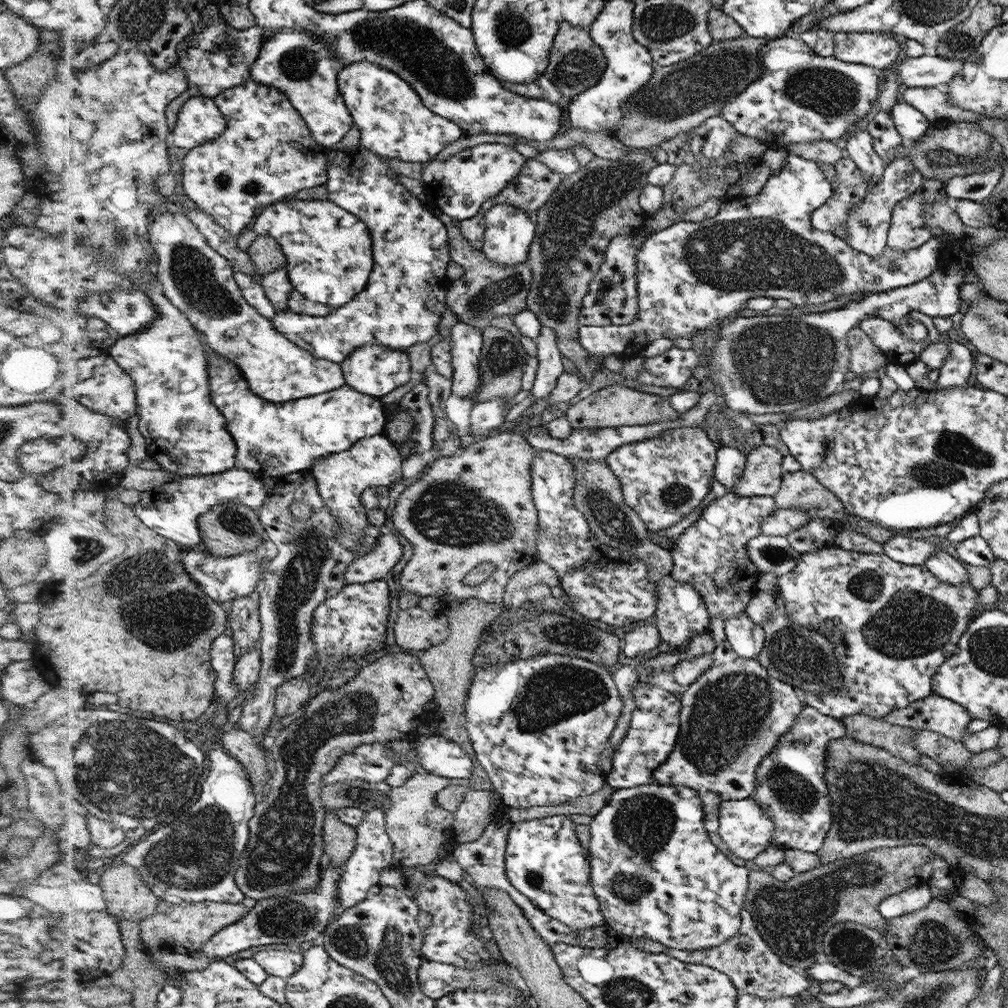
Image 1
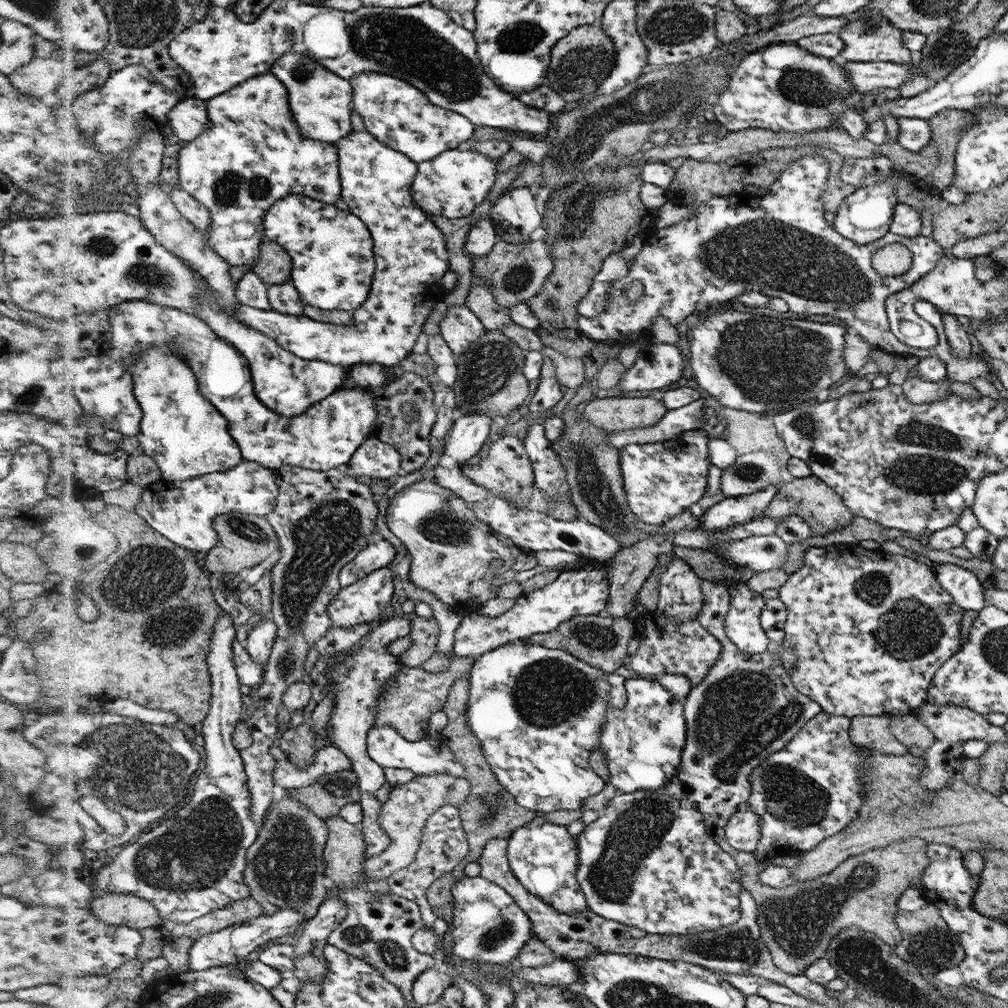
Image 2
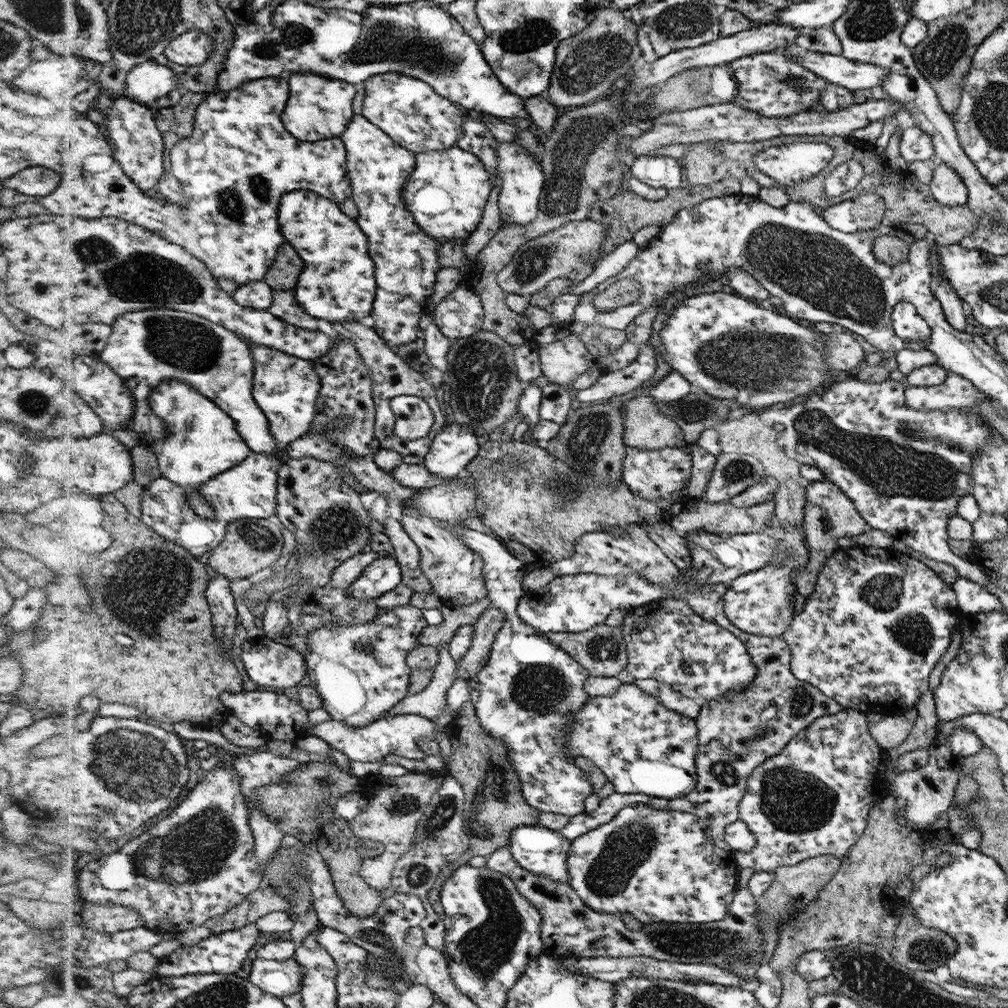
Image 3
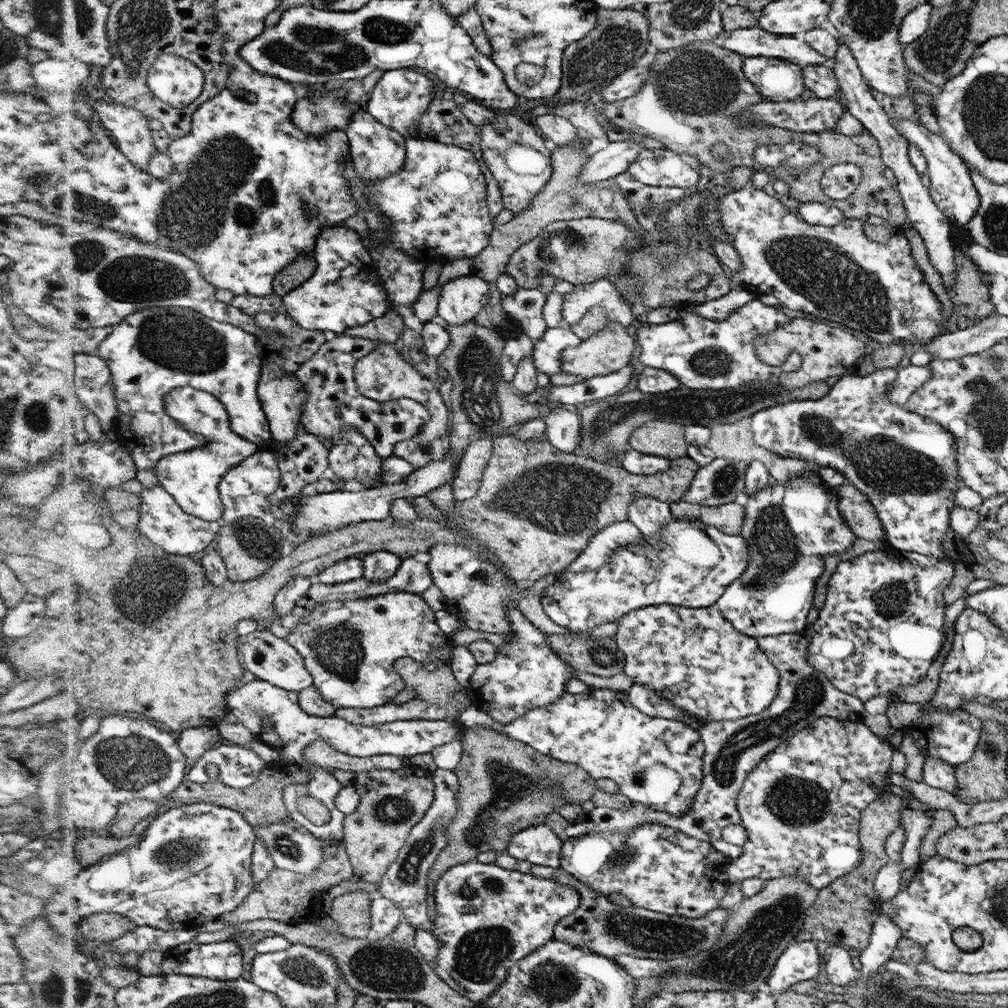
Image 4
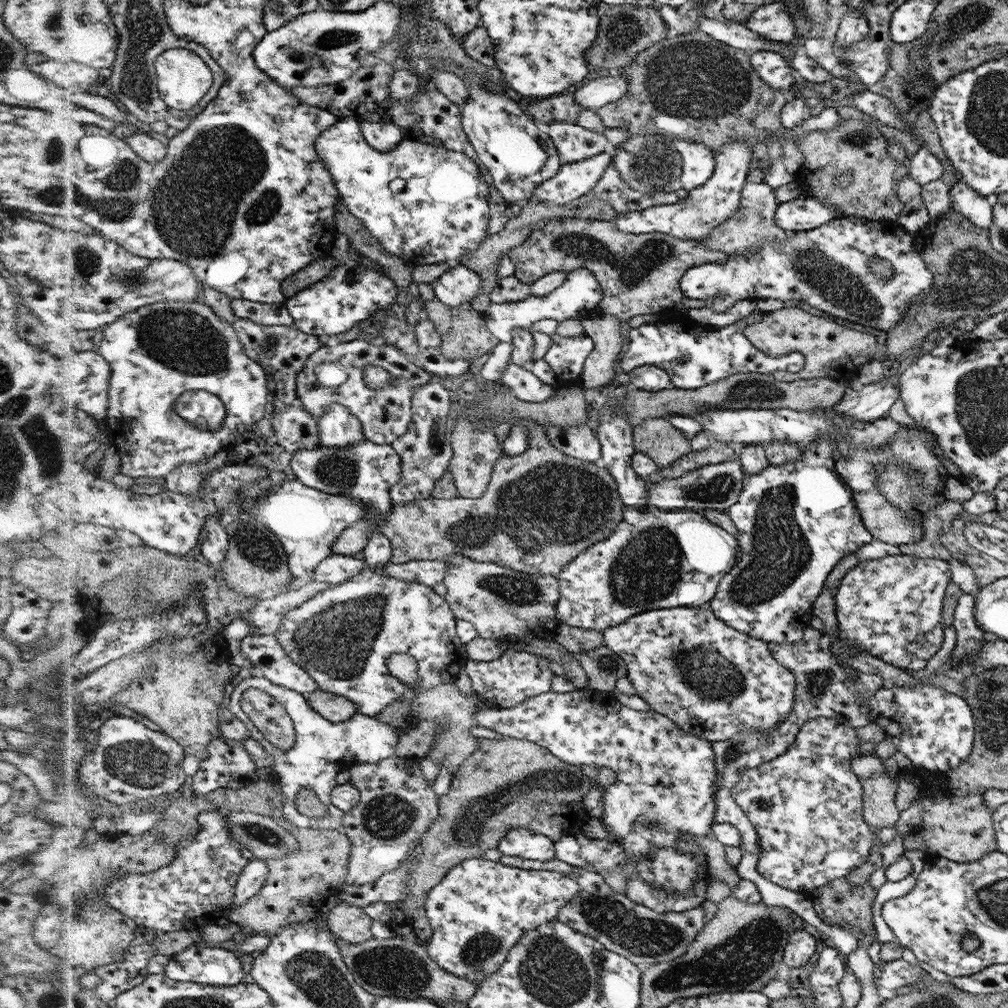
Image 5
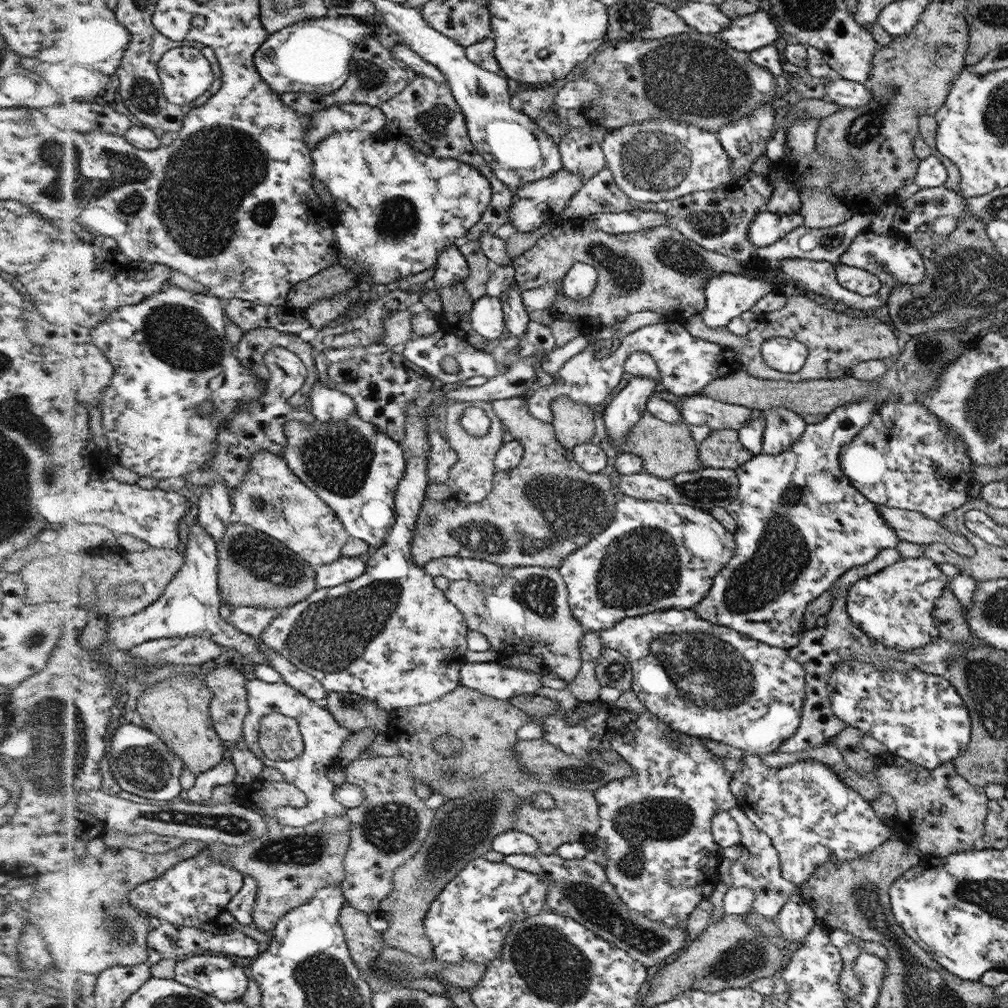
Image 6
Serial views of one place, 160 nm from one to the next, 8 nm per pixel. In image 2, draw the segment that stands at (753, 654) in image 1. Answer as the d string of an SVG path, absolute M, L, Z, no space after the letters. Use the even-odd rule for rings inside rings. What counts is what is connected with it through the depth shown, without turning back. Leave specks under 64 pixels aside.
M743 582L734 583L729 594L731 603L725 619L728 639L744 653L767 651L770 640L760 625L765 598L760 592L752 592Z

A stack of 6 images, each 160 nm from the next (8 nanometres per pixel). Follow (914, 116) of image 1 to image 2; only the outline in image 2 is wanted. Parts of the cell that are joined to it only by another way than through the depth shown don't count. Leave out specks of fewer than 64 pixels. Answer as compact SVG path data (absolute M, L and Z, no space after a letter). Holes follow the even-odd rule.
M902 118L897 119L900 126L898 130L898 143L908 151L918 152L924 150L932 141L931 125L929 119Z

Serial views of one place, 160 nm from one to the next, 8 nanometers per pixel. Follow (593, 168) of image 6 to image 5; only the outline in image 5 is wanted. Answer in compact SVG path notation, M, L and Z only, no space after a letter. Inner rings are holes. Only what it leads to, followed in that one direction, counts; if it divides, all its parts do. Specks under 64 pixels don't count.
M552 121L547 130L551 140L559 148L560 157L568 163L580 162L612 149L602 133L591 132L580 125Z

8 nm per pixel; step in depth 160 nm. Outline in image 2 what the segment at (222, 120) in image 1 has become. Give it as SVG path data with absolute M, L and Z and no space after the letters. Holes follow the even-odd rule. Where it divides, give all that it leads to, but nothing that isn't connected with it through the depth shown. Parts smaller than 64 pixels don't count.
M196 96L182 100L169 115L174 133L186 143L200 138L210 124L208 101Z

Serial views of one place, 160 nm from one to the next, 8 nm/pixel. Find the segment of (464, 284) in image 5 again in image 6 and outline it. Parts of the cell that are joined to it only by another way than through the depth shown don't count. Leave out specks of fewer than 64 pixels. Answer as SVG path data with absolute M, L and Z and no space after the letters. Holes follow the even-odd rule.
M456 244L441 251L436 262L435 276L433 277L436 288L456 285L460 281L463 284L464 279L468 277L469 265Z

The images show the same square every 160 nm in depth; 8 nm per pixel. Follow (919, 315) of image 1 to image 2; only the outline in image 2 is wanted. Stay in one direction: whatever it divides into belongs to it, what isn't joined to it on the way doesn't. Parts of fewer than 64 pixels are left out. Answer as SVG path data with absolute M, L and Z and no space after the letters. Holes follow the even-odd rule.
M806 156L789 164L780 178L768 187L769 192L762 197L749 195L744 191L734 196L715 197L704 203L688 206L696 212L695 217L693 214L689 219L682 219L679 223L648 233L640 252L630 260L628 275L616 280L610 288L610 296L604 304L607 312L601 312L594 318L580 316L579 328L583 338L594 342L615 342L627 346L630 344L628 334L647 332L654 324L656 316L664 316L672 326L677 327L688 316L706 315L716 309L727 308L743 292L758 291L772 298L782 298L788 303L789 310L796 314L836 316L846 322L849 331L865 338L875 348L893 353L895 356L916 354L920 359L939 356L947 364L947 376L954 382L971 384L974 379L980 378L992 382L990 376L995 375L995 372L986 365L986 361L978 353L974 352L969 358L960 358L953 354L950 341L947 340L946 329L943 327L943 315L931 302L919 298L913 307L922 319L935 326L938 337L936 346L914 350L902 344L894 335L887 319L887 298L922 280L928 272L936 268L936 264L947 250L932 237L920 235L916 238L902 238L900 244L911 249L911 268L898 277L879 276L871 261L878 248L872 242L856 244L853 240L848 240L830 223L822 200L828 187L830 173L830 161L820 156ZM634 281L642 283L643 295L632 302L626 291Z

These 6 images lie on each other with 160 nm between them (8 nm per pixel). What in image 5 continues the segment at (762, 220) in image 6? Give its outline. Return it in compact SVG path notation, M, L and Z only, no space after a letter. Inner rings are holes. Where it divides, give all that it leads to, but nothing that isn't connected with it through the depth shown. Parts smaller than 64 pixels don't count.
M802 196L779 204L771 220L784 232L793 232L818 228L836 217L822 201Z

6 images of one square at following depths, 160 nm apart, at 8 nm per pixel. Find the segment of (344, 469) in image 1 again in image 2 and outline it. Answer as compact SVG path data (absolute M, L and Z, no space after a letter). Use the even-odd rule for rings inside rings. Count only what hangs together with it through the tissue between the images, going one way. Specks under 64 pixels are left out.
M374 436L367 438L344 465L348 476L371 476L373 480L397 478L401 466L398 450Z

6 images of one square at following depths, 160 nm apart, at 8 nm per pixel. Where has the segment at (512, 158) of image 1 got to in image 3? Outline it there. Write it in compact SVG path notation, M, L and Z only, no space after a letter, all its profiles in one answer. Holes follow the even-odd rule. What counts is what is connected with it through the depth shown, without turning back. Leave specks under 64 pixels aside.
M456 146L444 151L420 152L415 154L415 157L415 171L408 178L408 183L403 189L404 204L407 204L408 212L412 213L420 228L428 236L434 237L440 246L448 241L466 242L477 229L491 194L492 184L488 172L474 153Z

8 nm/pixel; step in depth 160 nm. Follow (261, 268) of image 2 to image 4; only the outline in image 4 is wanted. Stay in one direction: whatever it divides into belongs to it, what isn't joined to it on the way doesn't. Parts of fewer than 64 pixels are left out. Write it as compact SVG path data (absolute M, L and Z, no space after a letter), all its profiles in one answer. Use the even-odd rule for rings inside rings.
M302 254L280 276L276 276L275 292L285 297L298 287L307 284L315 275L318 263L312 254Z

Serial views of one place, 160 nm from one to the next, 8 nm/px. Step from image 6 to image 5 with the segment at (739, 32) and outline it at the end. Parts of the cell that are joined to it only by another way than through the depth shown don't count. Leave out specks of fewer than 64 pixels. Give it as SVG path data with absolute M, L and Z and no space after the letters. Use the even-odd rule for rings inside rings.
M776 1L759 6L745 25L766 41L786 43L794 38L796 28L784 3Z

